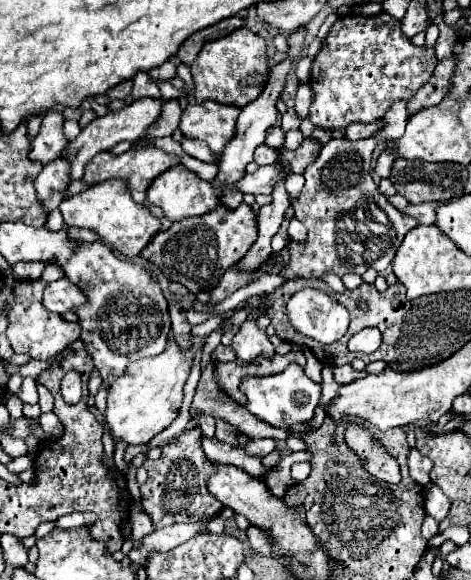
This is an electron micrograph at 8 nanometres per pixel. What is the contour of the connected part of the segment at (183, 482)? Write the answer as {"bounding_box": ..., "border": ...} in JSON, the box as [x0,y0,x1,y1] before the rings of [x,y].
{"bounding_box":[140,426,222,528],"border":[[[198,426],[184,430],[178,438],[170,440],[162,448],[162,456],[158,460],[144,460],[148,480],[140,486],[142,506],[154,528],[172,526],[176,522],[198,522],[202,516],[212,516],[222,508],[222,504],[206,488],[208,478],[216,474],[216,466],[212,466],[212,462],[206,458],[200,440],[202,430]]]}

